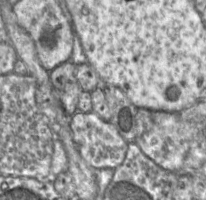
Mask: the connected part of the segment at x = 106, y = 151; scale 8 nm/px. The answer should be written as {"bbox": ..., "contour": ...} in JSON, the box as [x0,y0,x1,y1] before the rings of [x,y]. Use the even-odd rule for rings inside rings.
{"bbox":[70,111,129,170],"contour":[[[77,111],[70,117],[70,127],[79,152],[90,167],[95,170],[116,169],[123,163],[129,143],[110,122],[102,120],[93,111],[88,113]]]}

